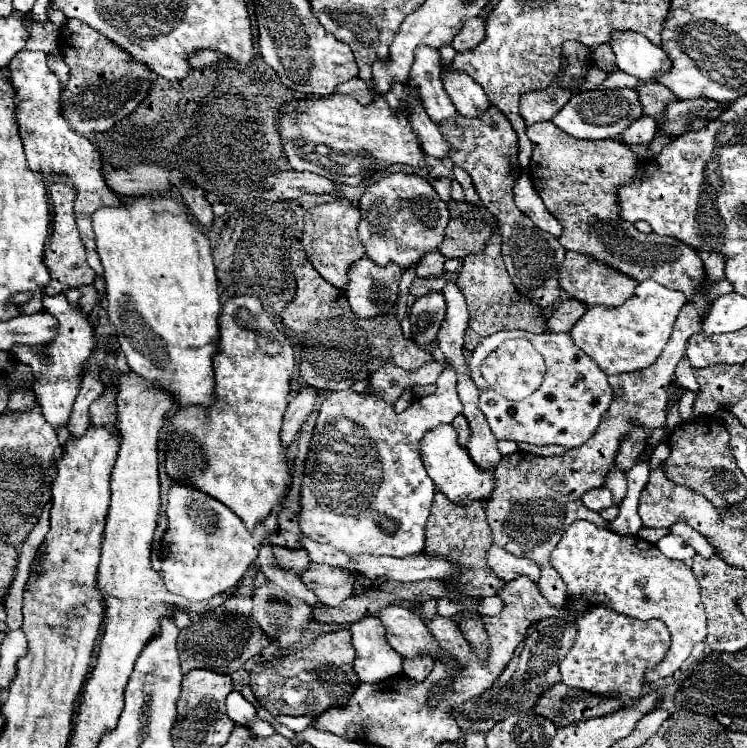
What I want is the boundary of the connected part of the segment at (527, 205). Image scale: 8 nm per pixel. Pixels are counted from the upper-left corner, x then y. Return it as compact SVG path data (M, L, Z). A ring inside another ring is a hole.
M525 174L519 176L517 188L513 188L513 194L515 194L515 204L517 204L517 208L519 208L525 216L529 216L529 218L535 222L535 226L539 226L541 230L545 230L545 232L549 232L549 234L553 234L553 236L559 236L559 234L563 232L563 226L559 224L559 220L549 214L549 210L545 208L543 200L541 200L539 194L535 192L533 182L531 182L529 176L525 176Z

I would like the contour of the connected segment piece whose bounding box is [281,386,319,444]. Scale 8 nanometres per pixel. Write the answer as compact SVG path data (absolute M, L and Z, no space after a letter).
M305 386L301 392L297 392L291 398L287 412L285 412L285 418L283 418L283 432L281 432L283 444L293 442L295 434L299 432L299 428L303 426L307 416L313 412L317 398L319 398L319 392L315 388L309 388L309 386Z

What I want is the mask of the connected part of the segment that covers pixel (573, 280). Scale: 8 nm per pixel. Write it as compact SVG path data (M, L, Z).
M567 252L565 254L565 264L561 266L561 278L559 278L561 288L569 294L569 298L575 298L579 302L583 302L587 308L593 306L609 306L609 308L617 308L621 306L625 300L629 300L629 296L633 296L635 292L635 280L627 278L615 270L609 270L603 264L593 262L591 258L587 258L585 254L579 252Z

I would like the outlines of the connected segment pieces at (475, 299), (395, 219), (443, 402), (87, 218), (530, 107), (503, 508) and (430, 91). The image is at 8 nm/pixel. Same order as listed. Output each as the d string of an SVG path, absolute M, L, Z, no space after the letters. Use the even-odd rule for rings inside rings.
M495 230L495 234L491 236L489 244L485 246L485 250L481 254L473 254L473 256L467 256L463 260L463 268L459 272L459 278L457 278L457 286L461 288L461 294L465 296L465 302L467 302L467 308L469 308L469 328L465 332L465 350L475 350L475 346L487 338L489 334L495 334L499 330L529 330L529 332L545 332L545 314L535 308L527 298L521 298L503 266L503 260L501 260L501 234L499 230Z
M397 172L375 182L373 186L367 186L361 196L359 210L359 238L365 246L367 258L379 266L393 262L403 270L415 268L425 254L437 250L449 224L447 204L437 196L433 186L417 174L407 176Z
M447 366L437 378L437 392L417 398L401 414L393 412L393 404L369 394L355 394L353 390L333 392L327 400L323 400L301 486L303 510L299 514L299 524L307 538L331 544L341 552L349 552L349 556L381 554L405 558L425 552L425 524L435 496L435 484L427 476L419 446L429 428L451 424L453 418L461 414L463 408L455 384L455 372Z
M33 50L19 52L9 62L9 72L11 72L11 82L19 96L17 122L19 122L25 154L27 154L27 164L33 172L65 176L67 182L77 190L75 220L77 220L83 244L87 248L87 262L97 276L103 276L103 266L95 250L91 216L101 206L121 206L121 198L113 194L113 190L109 190L109 186L105 184L101 154L95 148L95 144L91 144L85 136L73 132L69 122L61 116L61 106L59 106L61 88L59 88L57 76L47 68L45 52L33 52Z
M556 76L549 88L539 90L539 92L527 92L525 96L521 96L519 112L525 124L551 120L565 106L565 102L569 102L569 98L571 98L571 92L559 88Z
M701 250L699 256L705 266L703 288L699 288L699 292L695 292L695 296L681 308L667 346L649 368L629 372L629 374L609 376L609 384L615 390L615 398L595 436L589 442L585 442L581 448L567 450L563 456L543 458L543 456L535 456L519 450L513 456L503 456L495 468L497 488L493 496L485 502L487 522L493 530L493 544L505 548L515 556L529 558L541 564L541 580L539 580L541 594L555 608L561 608L567 600L565 582L561 580L561 576L557 576L557 570L549 564L549 556L557 546L557 542L561 540L561 534L577 518L585 518L593 522L597 528L611 530L609 522L605 522L597 512L591 512L583 506L581 496L591 488L603 486L603 478L617 456L619 440L625 436L625 432L629 432L629 424L641 424L651 430L657 426L665 426L667 402L669 402L667 386L671 386L671 380L675 378L675 368L679 360L683 360L685 356L689 338L701 332L705 310L711 306L711 298L705 294L705 290L723 278L725 260L721 254Z
M417 48L417 60L411 72L411 82L419 86L425 112L435 124L457 118L457 110L443 89L441 72L443 72L443 62L439 50Z

